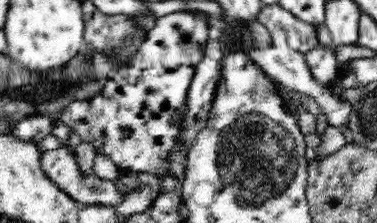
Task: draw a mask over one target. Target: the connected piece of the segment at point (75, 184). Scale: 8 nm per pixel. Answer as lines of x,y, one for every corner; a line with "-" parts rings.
65,145
54,150
44,150
39,155
41,170
75,201
83,205
99,203
104,206
115,206
125,201
113,181
94,174
83,176
76,161
74,150

